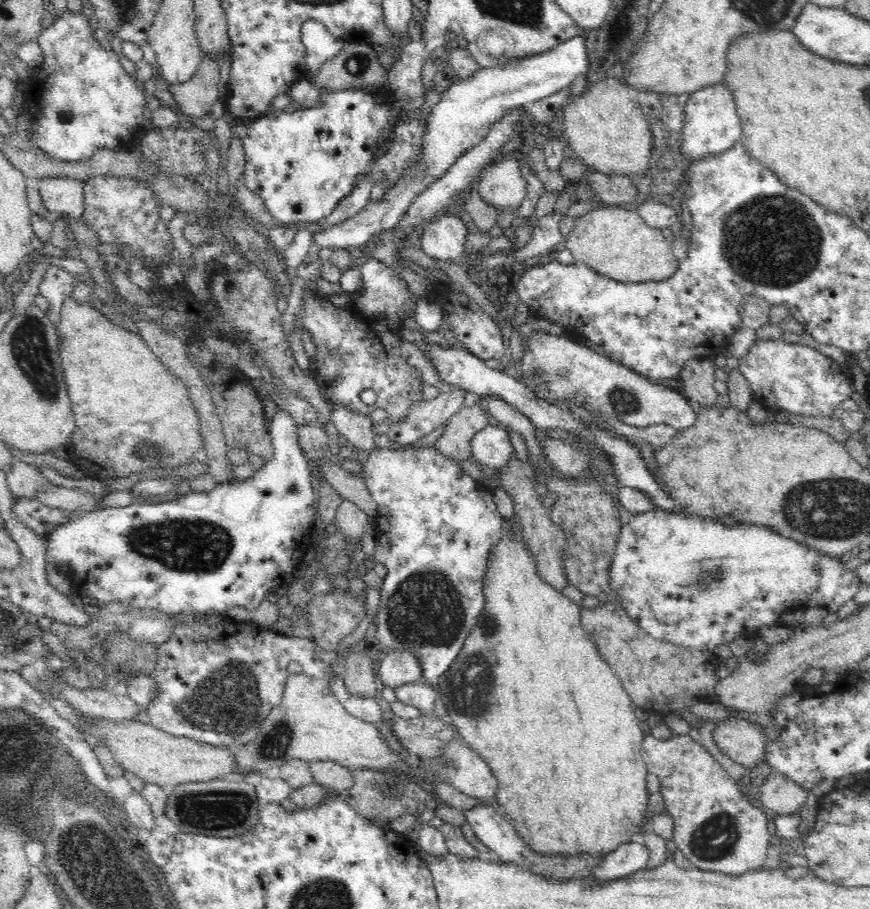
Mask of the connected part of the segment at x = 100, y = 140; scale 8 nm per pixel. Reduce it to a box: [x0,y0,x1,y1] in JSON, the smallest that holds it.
[26,9,149,163]

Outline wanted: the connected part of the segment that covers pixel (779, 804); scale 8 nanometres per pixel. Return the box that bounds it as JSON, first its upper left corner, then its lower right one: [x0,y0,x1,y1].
[757,772,810,815]

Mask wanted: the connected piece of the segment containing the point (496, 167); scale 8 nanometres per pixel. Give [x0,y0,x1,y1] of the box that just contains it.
[479,155,527,216]

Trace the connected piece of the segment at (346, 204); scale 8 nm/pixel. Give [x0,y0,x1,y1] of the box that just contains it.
[315,177,374,227]

